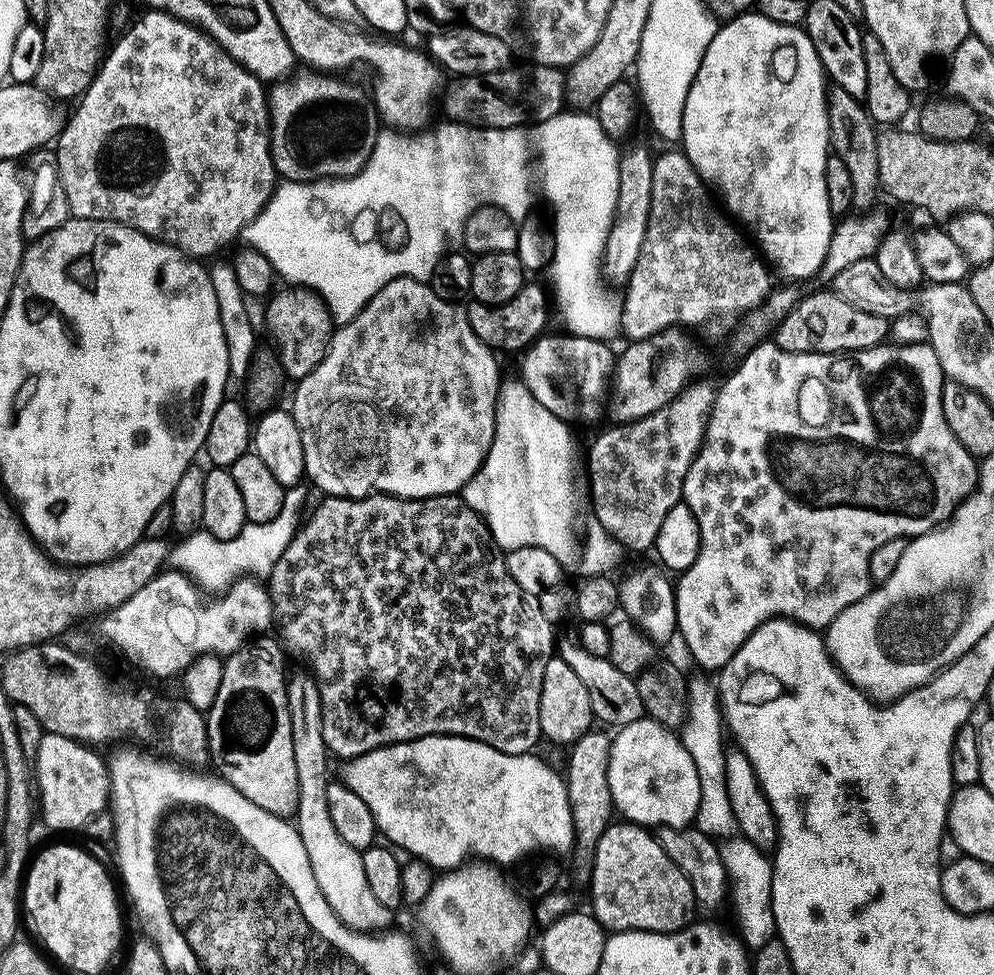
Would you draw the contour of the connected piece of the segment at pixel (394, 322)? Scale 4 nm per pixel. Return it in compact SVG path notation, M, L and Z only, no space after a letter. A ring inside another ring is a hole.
M399 276L399 277L398 277L398 278L397 278L397 280L391 280L391 282L389 282L389 284L384 284L384 285L383 285L383 286L382 286L382 290L378 290L378 294L374 294L374 298L370 298L370 299L369 299L369 300L368 300L368 305L366 305L366 306L365 306L365 308L364 308L364 309L363 309L363 310L361 310L361 312L359 312L359 314L357 314L357 315L356 315L356 317L355 317L355 318L354 318L354 319L353 319L353 320L349 320L349 321L348 321L348 323L347 323L347 324L341 324L341 325L339 325L339 327L337 327L337 328L336 328L336 329L335 329L335 331L333 331L333 333L332 333L332 341L331 341L331 342L330 342L330 343L329 343L329 344L328 344L328 353L327 353L327 354L325 354L325 355L324 355L324 357L323 357L323 358L322 358L322 362L318 362L318 366L314 366L314 370L310 370L310 374L306 374L306 375L305 375L305 376L303 376L303 377L302 377L302 378L301 378L301 380L299 380L299 382L298 382L298 383L297 383L297 384L296 384L296 385L295 385L295 388L296 388L296 397L294 397L294 398L293 398L293 400L292 400L292 405L290 405L290 411L291 411L291 413L292 413L292 417L293 417L293 418L295 418L295 420L296 420L296 425L297 425L297 426L298 426L298 430L299 430L299 431L300 431L300 433L301 433L301 434L302 434L302 450L303 450L303 451L304 451L304 471L305 471L305 473L306 473L306 476L307 476L307 479L309 479L309 478L310 478L310 479L312 479L312 480L313 480L313 482L314 482L314 483L316 483L316 484L317 484L317 486L318 486L318 487L320 487L320 488L321 488L321 490L322 490L322 491L321 491L321 493L324 493L324 494L327 494L327 495L330 495L330 496L343 496L343 497L345 497L345 498L347 498L347 499L349 499L349 500L360 500L360 499L361 499L361 498L363 498L363 497L364 497L364 496L371 496L371 495L373 495L373 493L376 493L376 494L387 494L387 495L389 495L389 496L402 496L402 497L405 497L405 498L407 498L407 499L410 499L410 500L421 500L421 499L422 499L422 498L426 498L426 497L427 497L427 496L450 496L450 495L453 495L453 494L456 494L456 493L459 493L459 492L460 492L460 491L461 491L461 489L463 489L463 487L464 487L464 485L465 485L465 484L467 484L467 483L468 483L468 481L469 481L469 480L471 480L471 478L472 478L472 475L473 475L473 474L475 474L475 472L477 472L477 471L478 471L478 469L479 469L479 468L480 468L480 466L481 466L481 464L483 464L483 463L484 463L484 460L485 460L485 458L487 458L487 456L488 456L488 447L489 447L489 446L491 446L491 444L492 444L492 439L493 439L493 438L494 438L494 434L495 434L495 433L496 433L496 399L497 399L497 398L498 398L498 394L499 394L499 393L500 393L500 389L501 389L501 387L502 387L502 379L501 379L501 380L500 380L500 368L499 368L499 366L498 366L498 365L496 365L496 360L495 360L495 358L496 358L496 359L497 359L497 357L496 357L496 356L495 356L495 355L494 355L494 352L493 352L493 349L491 349L491 348L487 348L487 347L486 347L486 345L484 345L484 343L483 343L483 342L481 342L481 340L480 340L480 339L479 339L479 338L477 338L477 337L476 337L476 335L475 335L475 334L474 334L474 330L470 330L470 322L469 322L469 321L468 321L468 314L467 314L467 311L465 311L465 309L464 309L464 308L463 308L463 307L461 307L461 305L460 305L460 304L451 304L451 303L450 303L450 302L446 302L446 301L445 301L445 300L443 300L443 299L442 299L442 298L438 298L438 294L434 294L434 290L433 290L433 289L432 289L432 285L431 285L431 283L428 283L428 282L425 282L425 281L424 281L424 280L413 280L413 279L412 279L412 277L411 277L411 276Z

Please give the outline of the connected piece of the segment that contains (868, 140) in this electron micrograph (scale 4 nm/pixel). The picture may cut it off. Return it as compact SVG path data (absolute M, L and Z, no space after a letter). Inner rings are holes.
M833 87L828 99L828 142L831 151L842 162L846 162L850 170L850 179L854 181L853 209L871 209L876 195L881 195L880 187L880 163L878 162L878 146L876 137L877 125L868 116L868 110L863 103L855 100L850 94L846 94L841 88Z

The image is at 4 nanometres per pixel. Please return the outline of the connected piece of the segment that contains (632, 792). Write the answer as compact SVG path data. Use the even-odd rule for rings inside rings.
M641 718L630 722L612 736L610 766L608 767L610 794L615 811L625 821L641 826L660 828L687 828L695 821L700 802L698 770L694 770L694 758L684 748L684 741L671 728L665 728L657 720Z

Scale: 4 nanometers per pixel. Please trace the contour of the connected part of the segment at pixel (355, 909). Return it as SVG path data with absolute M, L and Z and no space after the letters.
M311 671L291 673L288 685L288 709L290 730L294 738L294 766L298 769L298 806L294 823L296 833L302 838L302 846L308 855L312 877L318 882L326 902L342 923L361 931L384 930L394 916L393 909L382 906L374 898L362 871L361 849L350 846L340 837L330 822L330 810L326 790L330 783L328 760L330 753L326 738L322 738L322 698L316 677Z

